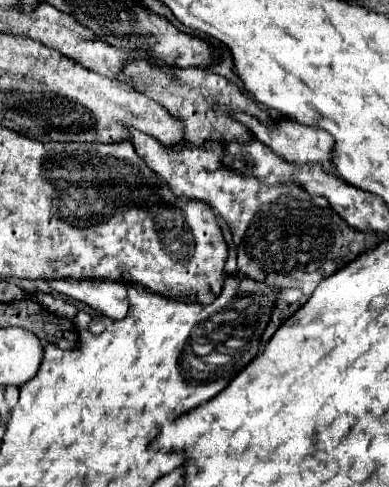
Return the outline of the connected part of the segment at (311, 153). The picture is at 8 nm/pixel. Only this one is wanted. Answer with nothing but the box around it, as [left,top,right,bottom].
[234,112,336,172]

